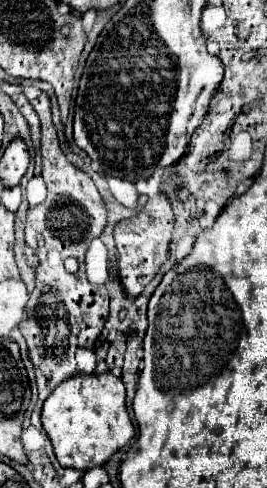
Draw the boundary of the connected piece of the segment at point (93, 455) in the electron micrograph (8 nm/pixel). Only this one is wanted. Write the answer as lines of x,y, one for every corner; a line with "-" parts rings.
112,371
76,373
60,383
44,401
42,425
60,465
80,471
104,465
134,437
134,427
126,411
126,389
122,379

